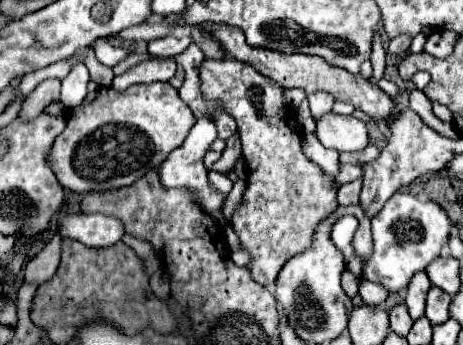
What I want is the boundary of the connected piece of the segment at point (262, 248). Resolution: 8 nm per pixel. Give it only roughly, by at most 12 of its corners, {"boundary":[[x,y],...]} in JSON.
{"boundary":[[206,58],[202,94],[238,124],[248,164],[232,216],[272,286],[336,208],[296,112],[252,66]]}

